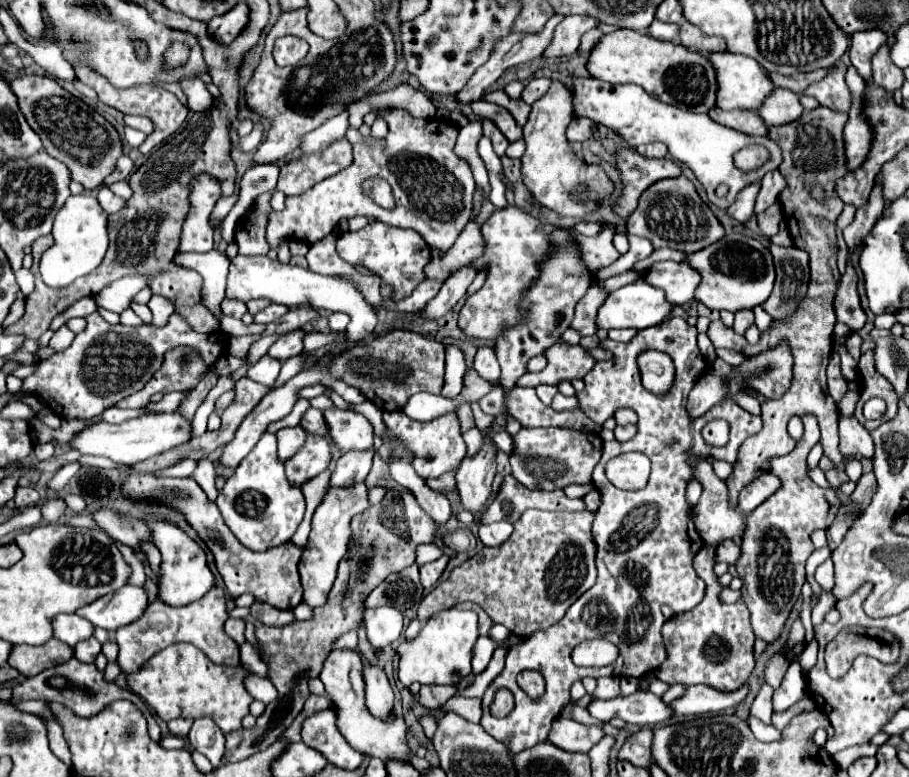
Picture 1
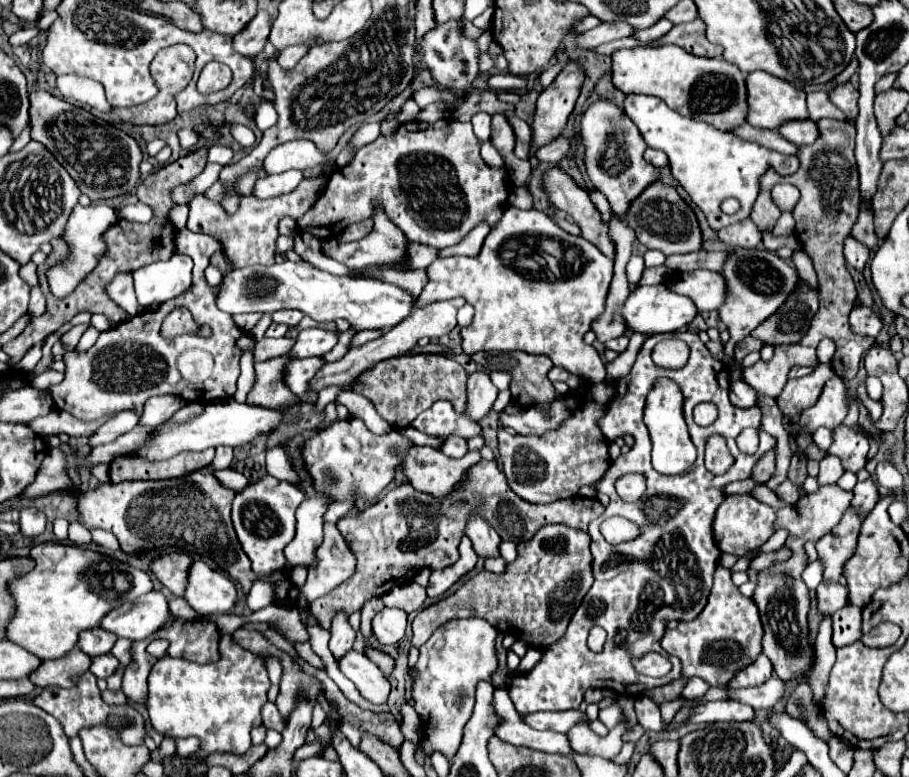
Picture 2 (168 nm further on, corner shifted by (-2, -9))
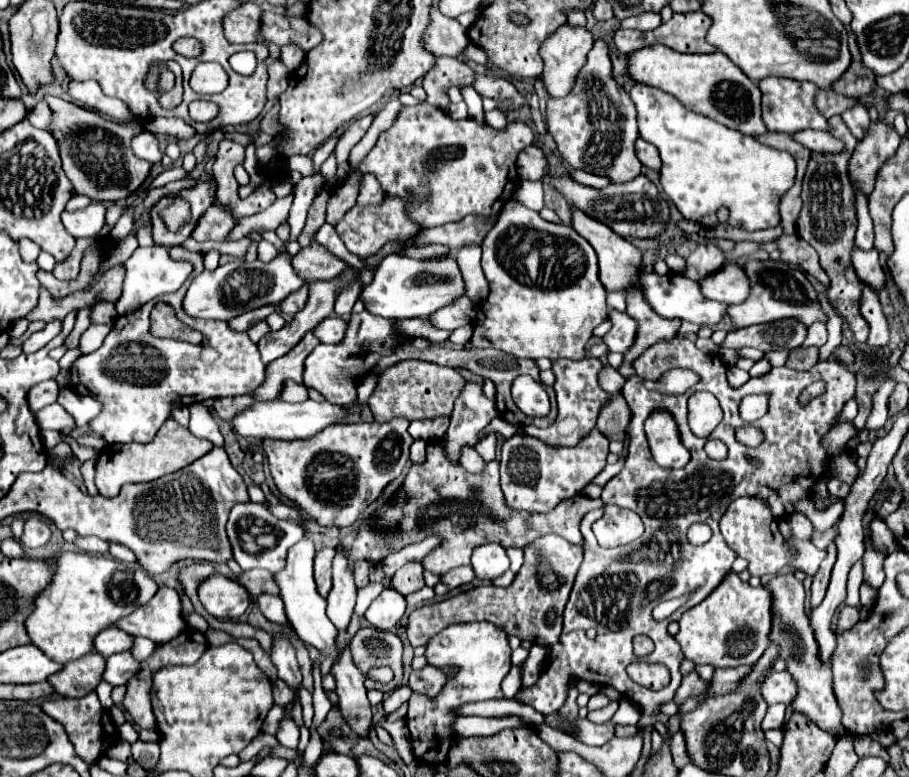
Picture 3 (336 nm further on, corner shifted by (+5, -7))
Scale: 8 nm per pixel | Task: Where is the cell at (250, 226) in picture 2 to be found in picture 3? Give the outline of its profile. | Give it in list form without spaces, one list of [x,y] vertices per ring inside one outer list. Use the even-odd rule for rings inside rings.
[[[211,206],[203,212],[203,218],[199,218],[197,228],[193,228],[191,238],[203,242],[203,240],[213,240],[213,242],[227,242],[231,230],[235,228],[235,218],[231,212],[231,206],[221,208],[221,206]]]

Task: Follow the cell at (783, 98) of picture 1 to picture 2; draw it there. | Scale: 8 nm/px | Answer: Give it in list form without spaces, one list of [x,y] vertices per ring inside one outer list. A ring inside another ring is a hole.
[[[794,120],[792,124],[784,124],[780,130],[778,130],[786,140],[798,144],[798,146],[804,146],[804,144],[814,144],[820,136],[818,132],[818,126],[816,122],[812,120]]]

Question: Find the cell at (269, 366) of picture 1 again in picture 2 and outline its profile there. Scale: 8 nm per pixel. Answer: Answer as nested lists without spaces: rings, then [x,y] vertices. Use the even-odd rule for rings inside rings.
[[[300,358],[286,368],[286,384],[290,384],[290,390],[302,398],[306,404],[316,404],[318,394],[310,390],[310,380],[316,376],[316,372],[326,364],[326,360],[320,358]]]

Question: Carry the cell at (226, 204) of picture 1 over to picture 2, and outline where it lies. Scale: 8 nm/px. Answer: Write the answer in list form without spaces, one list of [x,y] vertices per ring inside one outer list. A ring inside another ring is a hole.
[[[286,170],[282,174],[268,176],[266,180],[258,182],[258,188],[254,190],[254,196],[272,198],[272,196],[278,196],[278,194],[288,194],[302,182],[302,178],[304,178],[302,170]]]

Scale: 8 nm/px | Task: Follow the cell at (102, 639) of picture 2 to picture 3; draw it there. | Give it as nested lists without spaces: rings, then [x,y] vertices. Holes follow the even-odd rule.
[[[109,626],[107,630],[101,630],[99,634],[95,634],[93,648],[107,658],[107,656],[111,656],[111,654],[129,650],[131,644],[133,644],[131,640],[133,640],[133,638],[131,638],[129,634],[123,634],[123,630],[119,630],[119,628],[115,628],[115,626]]]

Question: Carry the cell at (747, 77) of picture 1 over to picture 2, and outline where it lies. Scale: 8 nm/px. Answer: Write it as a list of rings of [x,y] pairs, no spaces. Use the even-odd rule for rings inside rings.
[[[752,72],[748,74],[748,104],[750,104],[750,116],[748,124],[756,128],[768,128],[778,130],[782,124],[790,120],[808,120],[808,108],[806,108],[806,92],[804,88],[796,88],[794,84],[788,84],[786,80],[780,80],[768,72]]]

